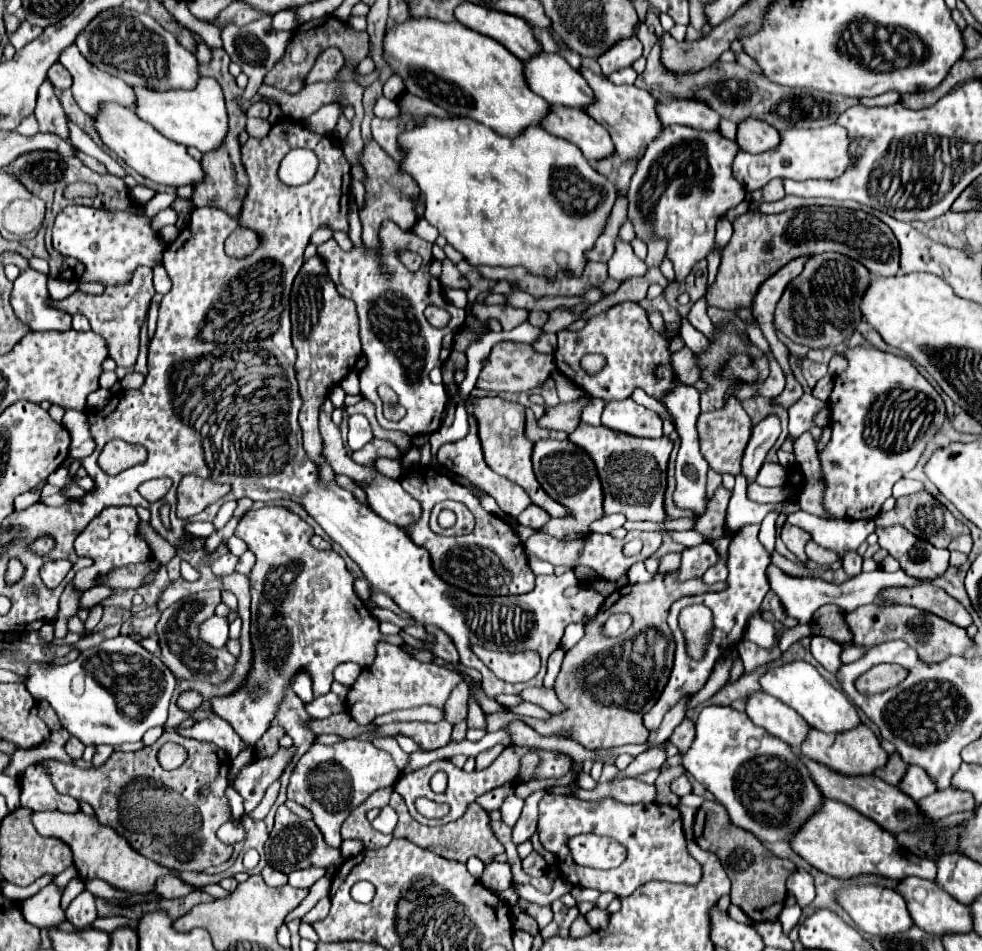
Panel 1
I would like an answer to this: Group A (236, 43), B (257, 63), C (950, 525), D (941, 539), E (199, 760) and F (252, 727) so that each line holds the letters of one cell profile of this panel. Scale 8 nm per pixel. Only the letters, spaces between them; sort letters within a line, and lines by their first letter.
A B
C D
E
F

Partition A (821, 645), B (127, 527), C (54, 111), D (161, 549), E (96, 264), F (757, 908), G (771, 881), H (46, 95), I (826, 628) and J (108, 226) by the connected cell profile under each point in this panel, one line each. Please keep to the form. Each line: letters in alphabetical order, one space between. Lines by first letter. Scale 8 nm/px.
A
B
C H
D
E J
F G
I

